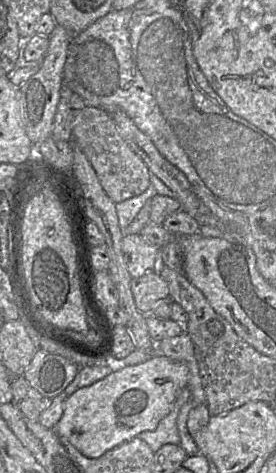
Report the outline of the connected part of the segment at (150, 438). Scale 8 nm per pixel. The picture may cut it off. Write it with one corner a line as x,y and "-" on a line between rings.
185,386
178,394
170,411
159,421
153,431
141,432
138,437
145,441
155,453
165,444
180,444
177,417
182,405
189,399
190,390

